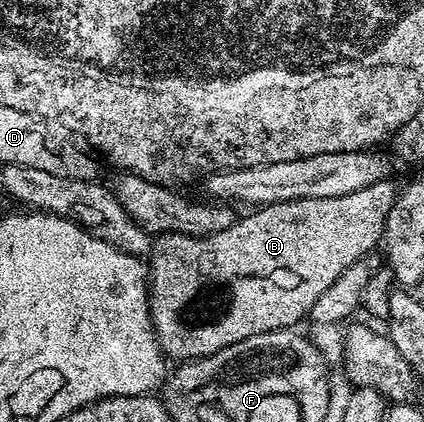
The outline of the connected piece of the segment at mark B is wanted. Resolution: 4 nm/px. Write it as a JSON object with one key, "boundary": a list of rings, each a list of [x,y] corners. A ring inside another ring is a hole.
{"boundary":[[[389,179],[379,181],[375,185],[367,185],[367,189],[359,189],[343,197],[323,197],[322,199],[292,199],[286,203],[267,203],[260,209],[253,209],[249,216],[238,218],[231,229],[223,229],[223,233],[214,235],[174,235],[162,233],[156,236],[152,244],[151,286],[149,288],[149,315],[153,318],[153,330],[157,332],[157,343],[161,347],[162,356],[173,361],[188,361],[202,359],[211,353],[219,353],[219,349],[227,349],[227,345],[235,345],[239,341],[247,341],[247,337],[255,337],[268,331],[283,331],[298,326],[297,322],[308,316],[311,305],[319,301],[321,295],[326,295],[334,281],[345,272],[350,265],[364,260],[365,254],[373,246],[382,242],[385,233],[385,222],[393,208],[395,187]]]}

